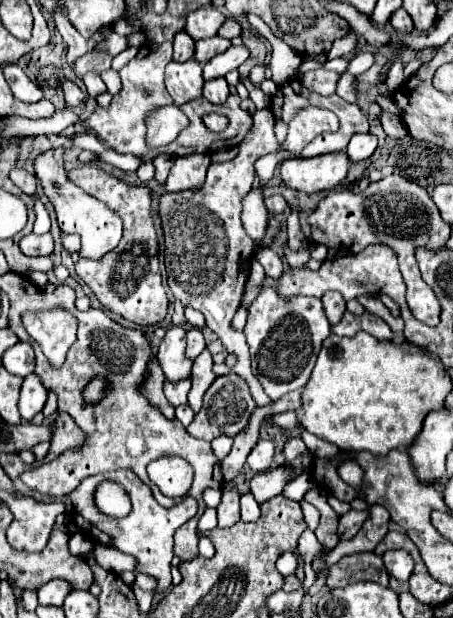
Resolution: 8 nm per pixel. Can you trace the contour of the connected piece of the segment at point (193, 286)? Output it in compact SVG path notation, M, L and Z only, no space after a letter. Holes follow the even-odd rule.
M268 108L254 112L254 126L242 140L240 152L234 160L224 164L210 164L202 190L166 192L160 196L160 204L158 204L158 216L162 220L164 242L166 242L164 264L166 264L168 286L176 300L180 300L184 306L190 306L202 312L208 328L216 332L216 336L222 340L228 352L234 352L238 356L238 362L232 370L248 382L250 394L258 406L268 406L272 404L272 400L264 394L262 384L250 372L250 354L248 354L248 344L244 340L244 334L238 330L232 330L230 322L236 310L240 308L246 272L256 252L256 242L246 234L240 222L242 198L252 188L252 182L256 176L254 162L260 156L274 152L278 148L278 140L272 128L274 128L274 116ZM210 216L214 218L212 220L214 224L208 220ZM190 222L198 222L196 228L182 230L182 226L190 226ZM178 234L184 238L182 254L178 254Z

